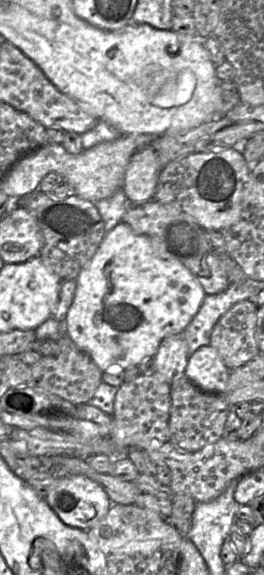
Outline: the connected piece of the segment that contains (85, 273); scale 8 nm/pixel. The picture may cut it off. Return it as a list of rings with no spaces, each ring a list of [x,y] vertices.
[[[123,222],[119,223],[105,234],[96,253],[86,267],[80,272],[75,281],[77,285],[74,299],[64,320],[65,333],[72,339],[78,348],[84,351],[93,360],[102,372],[123,370],[131,366],[138,366],[144,360],[153,358],[161,342],[165,338],[182,333],[185,330],[206,297],[206,293],[198,279],[180,260],[166,250],[160,240],[137,234],[128,224]]]

